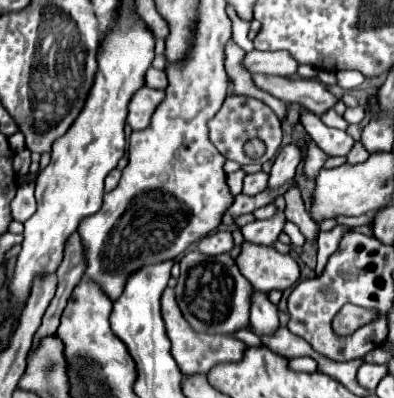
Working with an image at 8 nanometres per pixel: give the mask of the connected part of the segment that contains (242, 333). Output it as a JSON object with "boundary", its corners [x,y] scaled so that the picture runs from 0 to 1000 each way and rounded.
{"boundary":[[[612,827],[604,834],[596,834],[591,844],[619,859],[629,872],[650,872],[665,867],[660,849],[627,827]]]}

